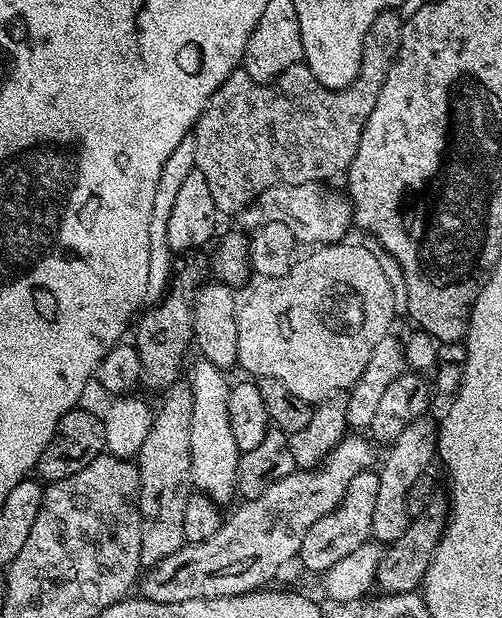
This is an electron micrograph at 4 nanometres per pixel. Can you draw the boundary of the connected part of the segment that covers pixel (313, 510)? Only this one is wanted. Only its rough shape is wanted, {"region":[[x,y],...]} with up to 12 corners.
{"region":[[344,436],[243,500],[205,542],[150,565],[153,602],[266,589],[309,526],[376,463]]}

